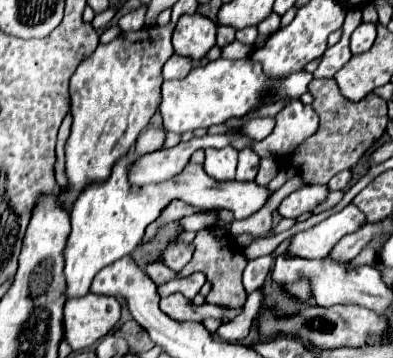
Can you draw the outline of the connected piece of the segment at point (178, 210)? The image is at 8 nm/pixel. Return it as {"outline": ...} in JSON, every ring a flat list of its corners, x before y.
{"outline":[[179,200,171,202,171,204,163,210,163,214,161,214,161,216,159,216,159,218,157,218,149,228,147,228,143,242,151,240,151,238,155,236,155,232,157,232,157,228,159,228,161,224,165,224,165,222,173,222,173,220,181,220,181,218,191,216,191,214,197,214,197,212,203,212,203,210,197,210,197,208,193,208,193,206,185,204,185,202,179,202]]}

